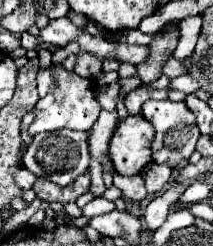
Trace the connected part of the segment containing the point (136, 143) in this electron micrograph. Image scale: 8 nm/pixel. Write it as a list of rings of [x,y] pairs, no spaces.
[[[133,115],[119,123],[109,143],[109,157],[119,175],[137,175],[151,163],[153,127],[141,117]]]

